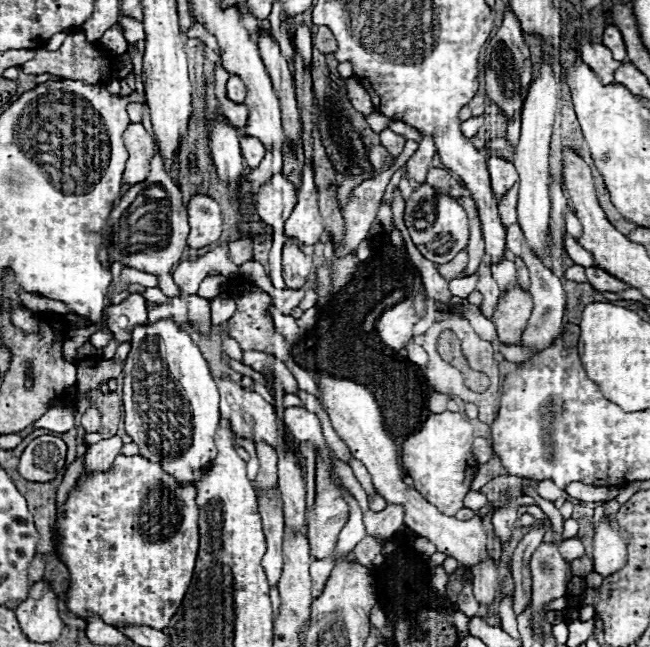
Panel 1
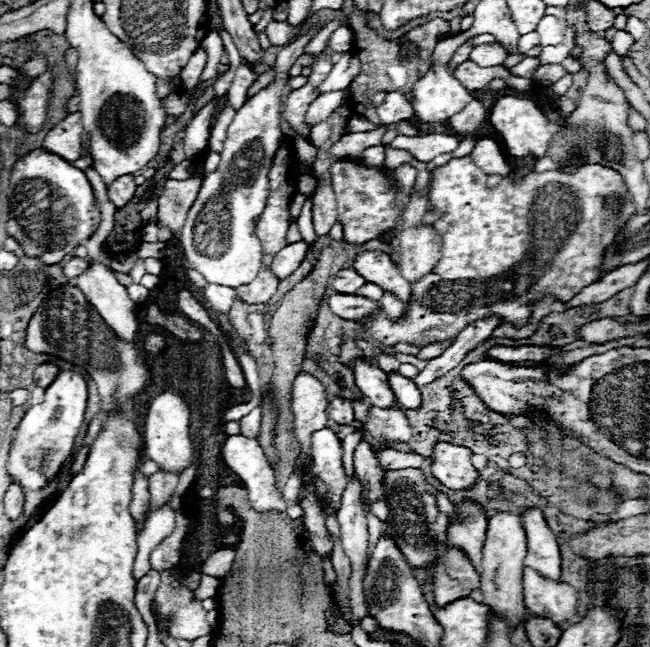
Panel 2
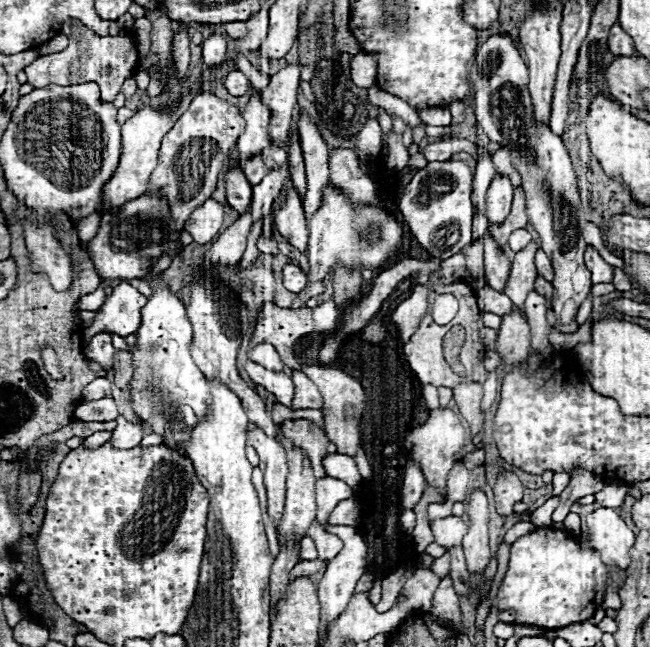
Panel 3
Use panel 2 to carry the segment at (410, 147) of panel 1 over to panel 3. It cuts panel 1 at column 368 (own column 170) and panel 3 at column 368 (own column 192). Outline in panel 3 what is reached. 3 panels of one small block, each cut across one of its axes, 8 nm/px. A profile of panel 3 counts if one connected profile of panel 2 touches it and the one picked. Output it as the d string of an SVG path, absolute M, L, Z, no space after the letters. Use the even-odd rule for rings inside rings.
M332 148L330 152L330 182L346 192L352 202L374 202L378 192L374 180L358 166L358 156L350 148Z

